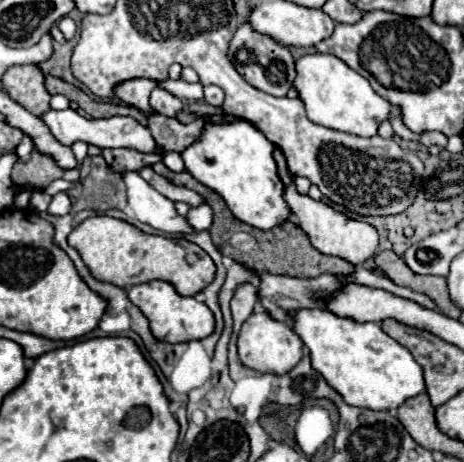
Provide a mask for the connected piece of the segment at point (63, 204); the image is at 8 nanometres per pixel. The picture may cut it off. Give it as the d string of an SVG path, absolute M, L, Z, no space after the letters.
M66 192L56 194L54 200L52 200L52 204L50 204L50 208L48 208L48 212L54 214L54 216L68 214L68 212L70 212L70 198L68 198L68 194L66 194Z

